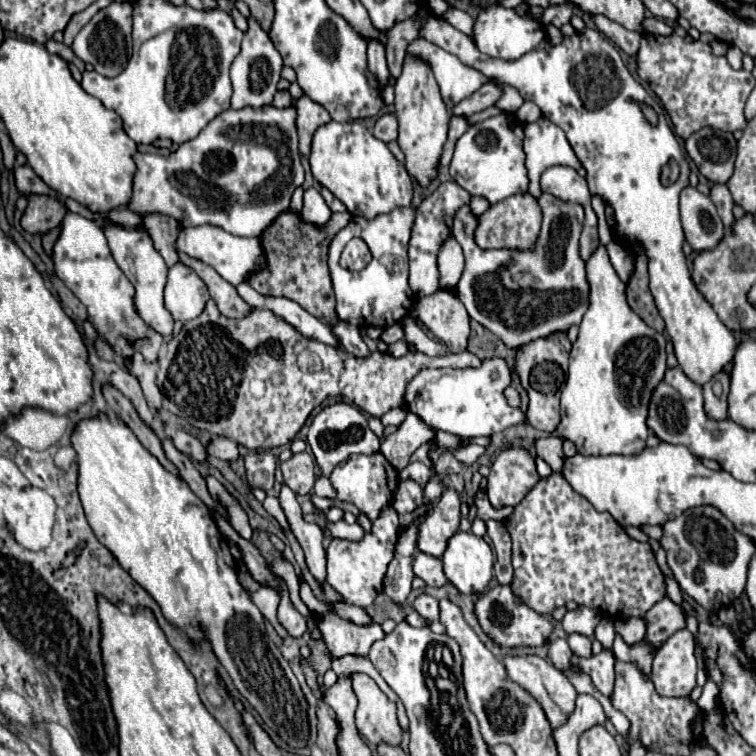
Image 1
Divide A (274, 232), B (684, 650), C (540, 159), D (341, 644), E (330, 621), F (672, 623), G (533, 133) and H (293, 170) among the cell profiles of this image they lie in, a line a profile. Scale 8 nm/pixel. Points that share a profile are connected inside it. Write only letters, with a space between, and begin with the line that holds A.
A
B
C G
D E
F
H

